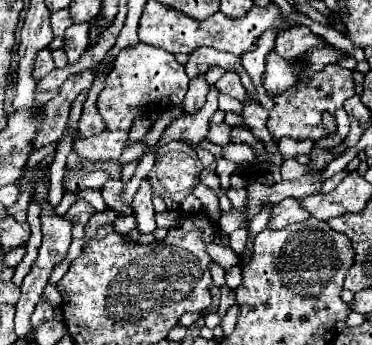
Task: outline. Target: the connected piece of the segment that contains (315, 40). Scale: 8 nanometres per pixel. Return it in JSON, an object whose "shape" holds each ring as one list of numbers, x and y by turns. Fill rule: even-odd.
{"shape":[[298,25,286,31,280,31,274,43,274,51,284,55,284,59,296,59,308,51,308,47,320,47,320,43,328,43,324,37,310,31,310,27]]}

